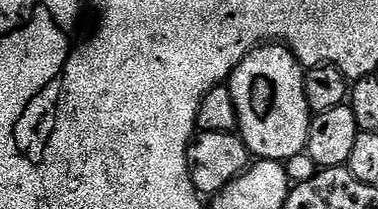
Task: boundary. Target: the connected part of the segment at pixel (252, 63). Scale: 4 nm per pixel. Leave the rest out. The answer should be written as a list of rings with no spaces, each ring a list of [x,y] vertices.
[[[276,41],[255,47],[234,69],[232,78],[228,80],[226,86],[228,92],[234,97],[234,105],[240,122],[238,134],[257,160],[285,161],[294,157],[295,154],[306,151],[308,130],[312,124],[313,114],[308,110],[306,101],[305,74],[305,68],[298,62],[295,55],[288,50],[287,46]]]

